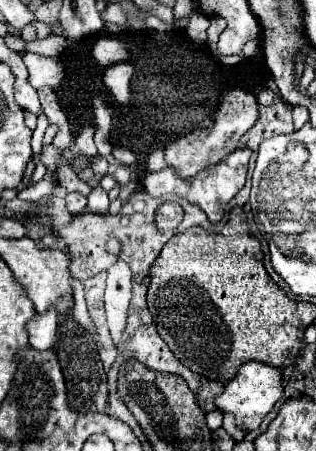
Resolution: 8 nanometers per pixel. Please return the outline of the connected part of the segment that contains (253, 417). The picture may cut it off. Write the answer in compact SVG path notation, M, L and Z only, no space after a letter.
M245 362L237 376L223 388L223 392L215 398L215 406L221 410L221 412L229 412L235 416L235 422L237 426L243 430L243 432L251 432L251 430L257 430L263 416L271 412L273 404L283 396L283 384L281 384L281 372L273 366L267 366L263 362Z

